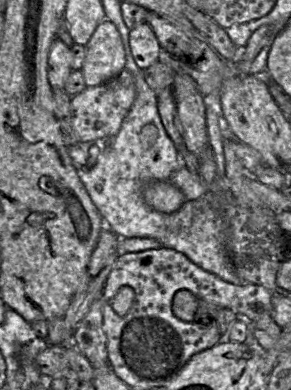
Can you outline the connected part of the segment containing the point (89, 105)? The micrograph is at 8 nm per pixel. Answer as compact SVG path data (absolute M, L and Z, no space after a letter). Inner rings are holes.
M126 68L111 80L98 86L87 86L82 92L73 96L70 122L78 142L112 139L120 130L135 97L134 79Z

